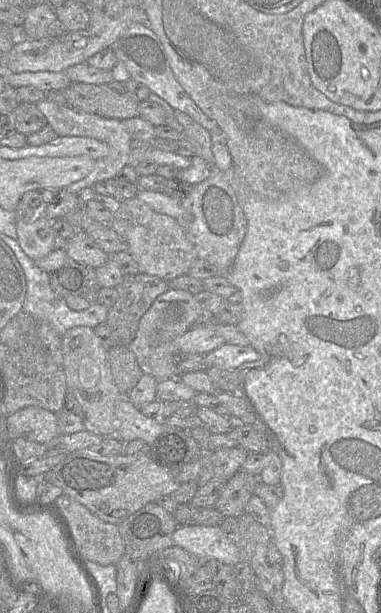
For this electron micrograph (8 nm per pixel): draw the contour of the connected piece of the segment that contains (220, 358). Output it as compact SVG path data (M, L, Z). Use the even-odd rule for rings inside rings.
M225 343L223 346L205 355L207 368L218 367L237 370L246 362L259 360L260 354L251 346L239 346Z

